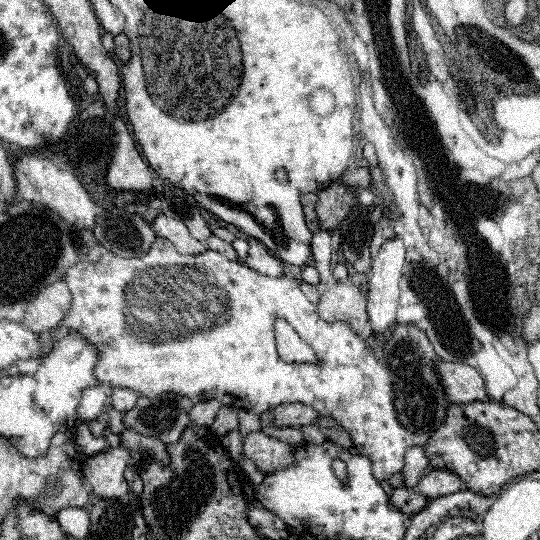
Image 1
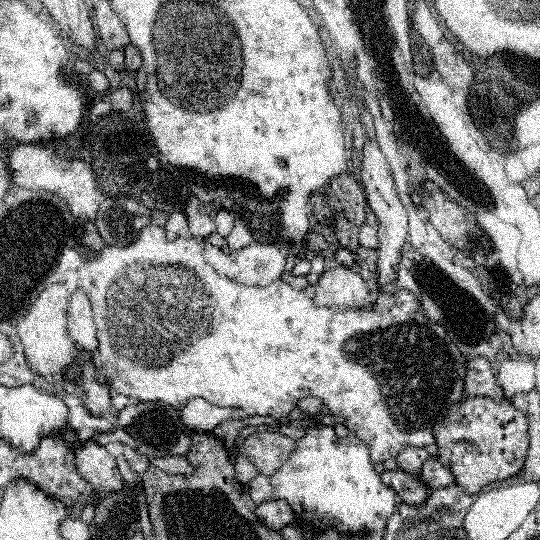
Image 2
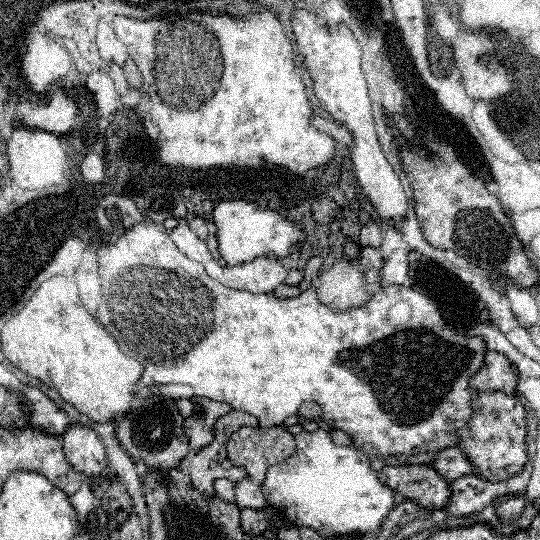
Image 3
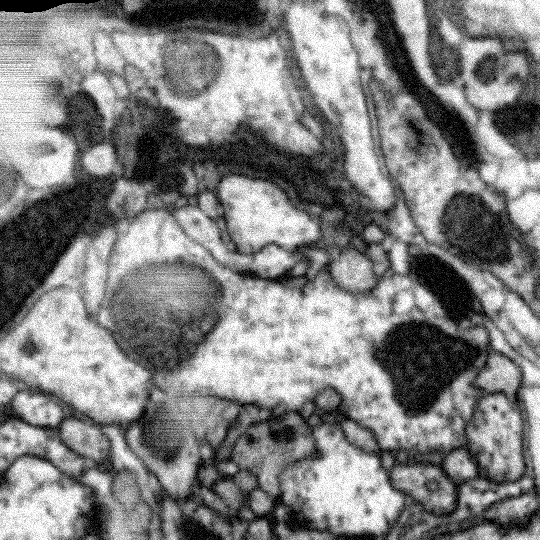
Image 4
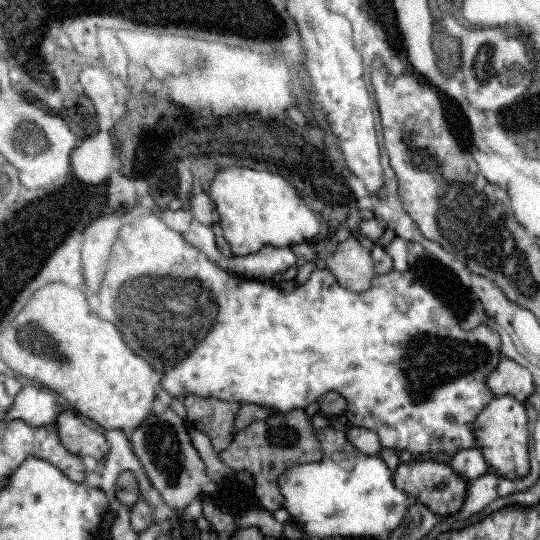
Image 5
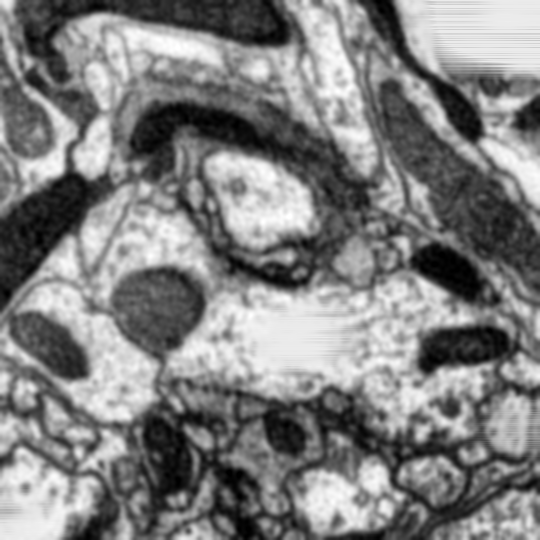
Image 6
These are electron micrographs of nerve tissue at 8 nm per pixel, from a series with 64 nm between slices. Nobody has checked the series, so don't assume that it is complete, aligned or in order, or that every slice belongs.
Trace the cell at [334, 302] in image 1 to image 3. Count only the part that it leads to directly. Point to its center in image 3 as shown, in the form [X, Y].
[342, 287]

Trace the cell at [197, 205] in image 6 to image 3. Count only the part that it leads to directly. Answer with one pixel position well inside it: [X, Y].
[199, 226]

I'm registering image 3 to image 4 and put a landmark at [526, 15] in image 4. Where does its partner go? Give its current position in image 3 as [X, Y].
[526, 2]

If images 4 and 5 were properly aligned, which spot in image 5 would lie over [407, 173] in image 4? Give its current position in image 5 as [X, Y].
[406, 169]

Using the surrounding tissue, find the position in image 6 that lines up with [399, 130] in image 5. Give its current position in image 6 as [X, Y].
[400, 132]

